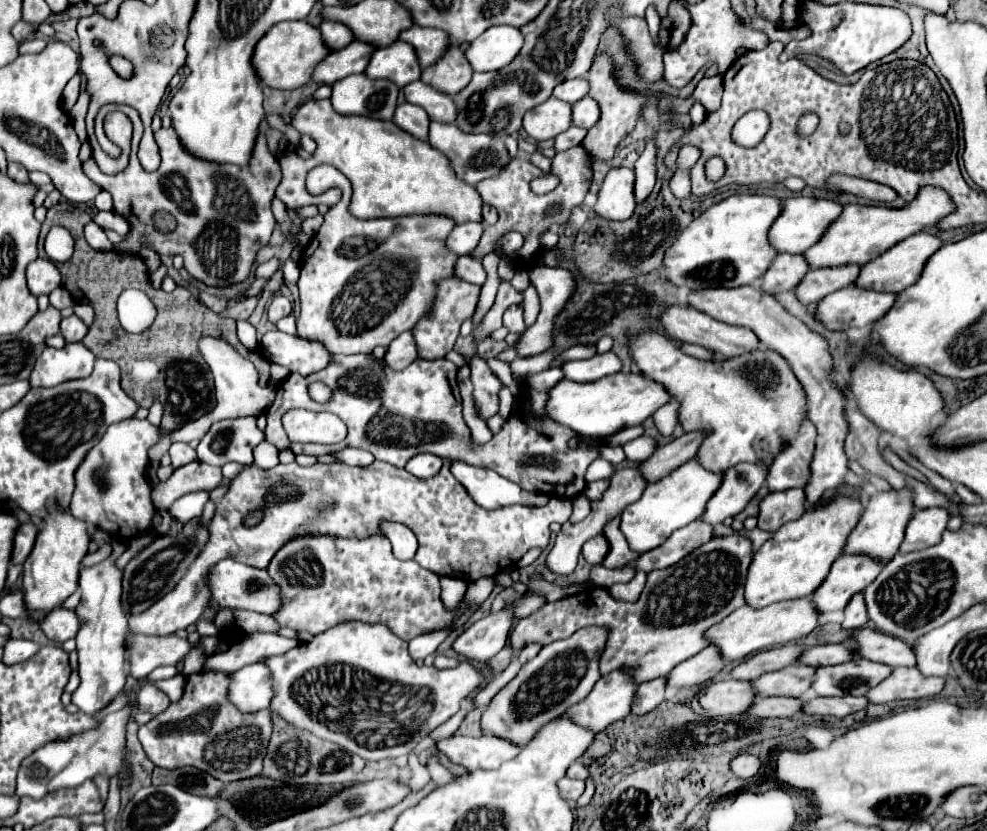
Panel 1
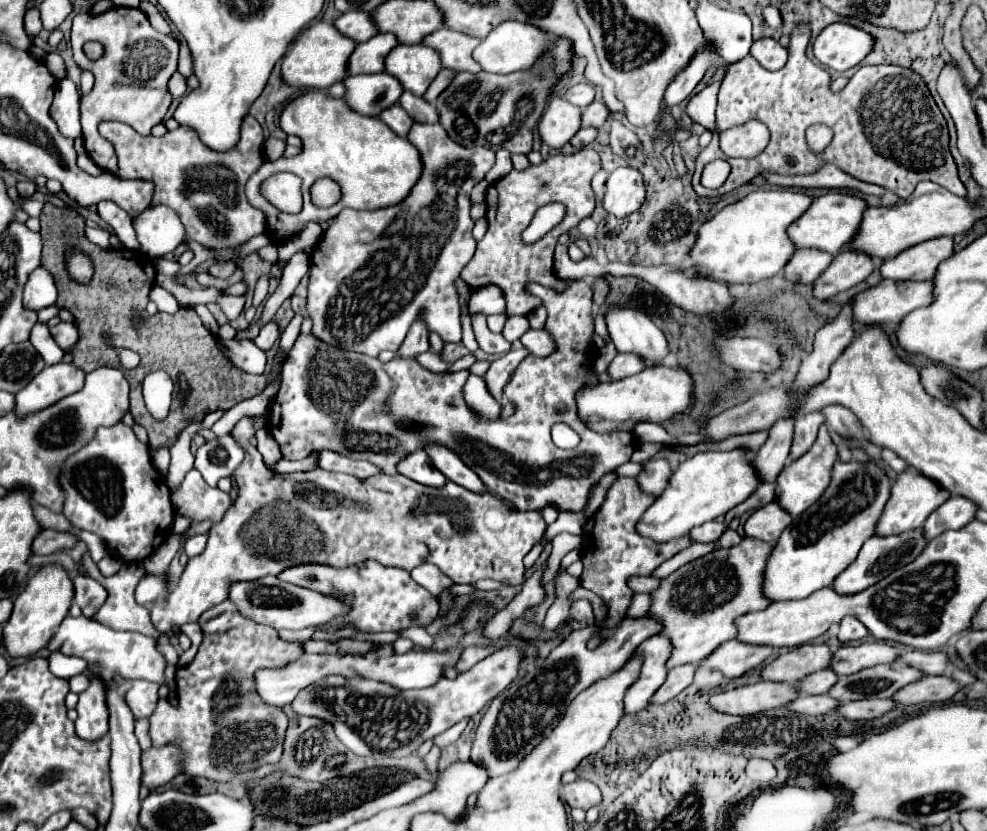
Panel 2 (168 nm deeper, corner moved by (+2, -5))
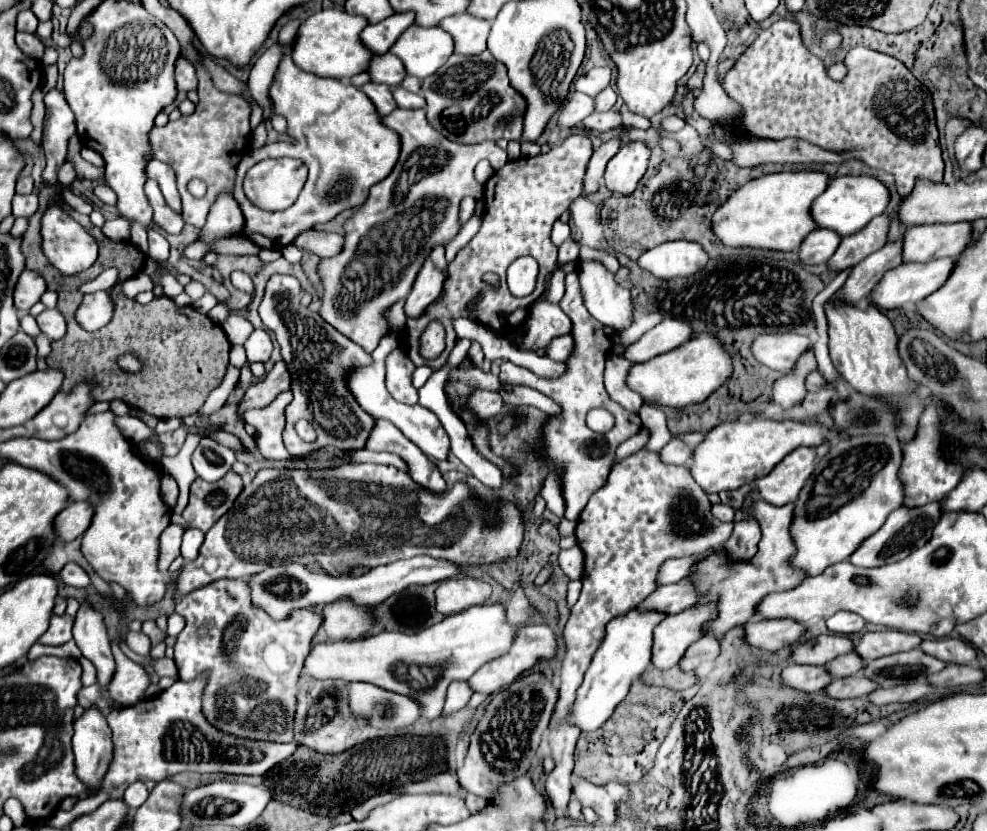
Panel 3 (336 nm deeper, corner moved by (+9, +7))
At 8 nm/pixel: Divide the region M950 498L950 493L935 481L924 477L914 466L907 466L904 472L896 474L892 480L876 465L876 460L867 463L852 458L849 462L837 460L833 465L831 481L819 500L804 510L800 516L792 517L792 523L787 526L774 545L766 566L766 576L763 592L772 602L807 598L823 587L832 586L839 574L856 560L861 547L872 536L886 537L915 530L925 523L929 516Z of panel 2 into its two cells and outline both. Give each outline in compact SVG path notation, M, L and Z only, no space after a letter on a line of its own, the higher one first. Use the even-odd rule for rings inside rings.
M852 458L849 462L837 460L833 465L831 481L819 500L804 510L800 516L792 517L792 523L787 526L774 545L766 566L766 576L763 592L772 602L807 598L823 587L832 586L839 574L856 560L861 547L868 538L876 536L876 523L883 514L883 509L891 496L894 481L876 465L876 460L867 463Z
M911 465L907 466L904 472L896 474L893 481L891 496L883 509L883 514L879 517L879 523L876 523L876 536L878 537L902 534L922 527L932 512L950 498L947 490L936 485L935 481L931 481L930 478L924 477L923 473Z

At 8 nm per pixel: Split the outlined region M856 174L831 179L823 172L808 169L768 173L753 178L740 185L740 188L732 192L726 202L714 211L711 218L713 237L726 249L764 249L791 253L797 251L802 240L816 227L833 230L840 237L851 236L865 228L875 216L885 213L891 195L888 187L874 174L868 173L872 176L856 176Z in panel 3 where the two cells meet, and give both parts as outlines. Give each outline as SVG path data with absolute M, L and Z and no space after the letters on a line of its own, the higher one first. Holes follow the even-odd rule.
M808 170L781 171L753 178L714 211L711 218L713 237L726 249L764 249L779 253L797 251L806 235L816 228L810 207L828 187L830 177Z
M868 173L872 176L856 176L856 174L830 179L824 193L814 199L810 214L816 227L833 230L840 237L851 236L865 228L875 216L885 213L891 195L888 187L872 173Z

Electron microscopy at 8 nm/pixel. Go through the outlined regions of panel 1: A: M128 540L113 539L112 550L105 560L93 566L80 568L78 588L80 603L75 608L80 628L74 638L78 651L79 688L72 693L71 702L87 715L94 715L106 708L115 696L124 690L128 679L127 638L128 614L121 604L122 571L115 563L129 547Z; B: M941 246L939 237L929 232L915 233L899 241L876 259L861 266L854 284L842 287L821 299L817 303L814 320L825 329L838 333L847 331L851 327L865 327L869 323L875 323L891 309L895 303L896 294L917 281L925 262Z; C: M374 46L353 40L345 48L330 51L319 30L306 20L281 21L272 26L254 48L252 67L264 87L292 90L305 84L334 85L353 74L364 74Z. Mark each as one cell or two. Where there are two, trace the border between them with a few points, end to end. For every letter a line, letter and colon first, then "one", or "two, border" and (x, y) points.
A: one
B: two, border (854, 284), (864, 288), (895, 294)
C: two, border (330, 52), (311, 70), (309, 82)

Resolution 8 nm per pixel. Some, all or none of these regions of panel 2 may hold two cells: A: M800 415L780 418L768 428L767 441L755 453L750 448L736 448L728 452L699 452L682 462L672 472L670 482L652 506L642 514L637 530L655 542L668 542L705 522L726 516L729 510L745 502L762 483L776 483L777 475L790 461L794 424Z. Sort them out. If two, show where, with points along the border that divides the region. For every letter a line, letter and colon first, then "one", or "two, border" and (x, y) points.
A: two, border (753, 453), (753, 464), (762, 482)

